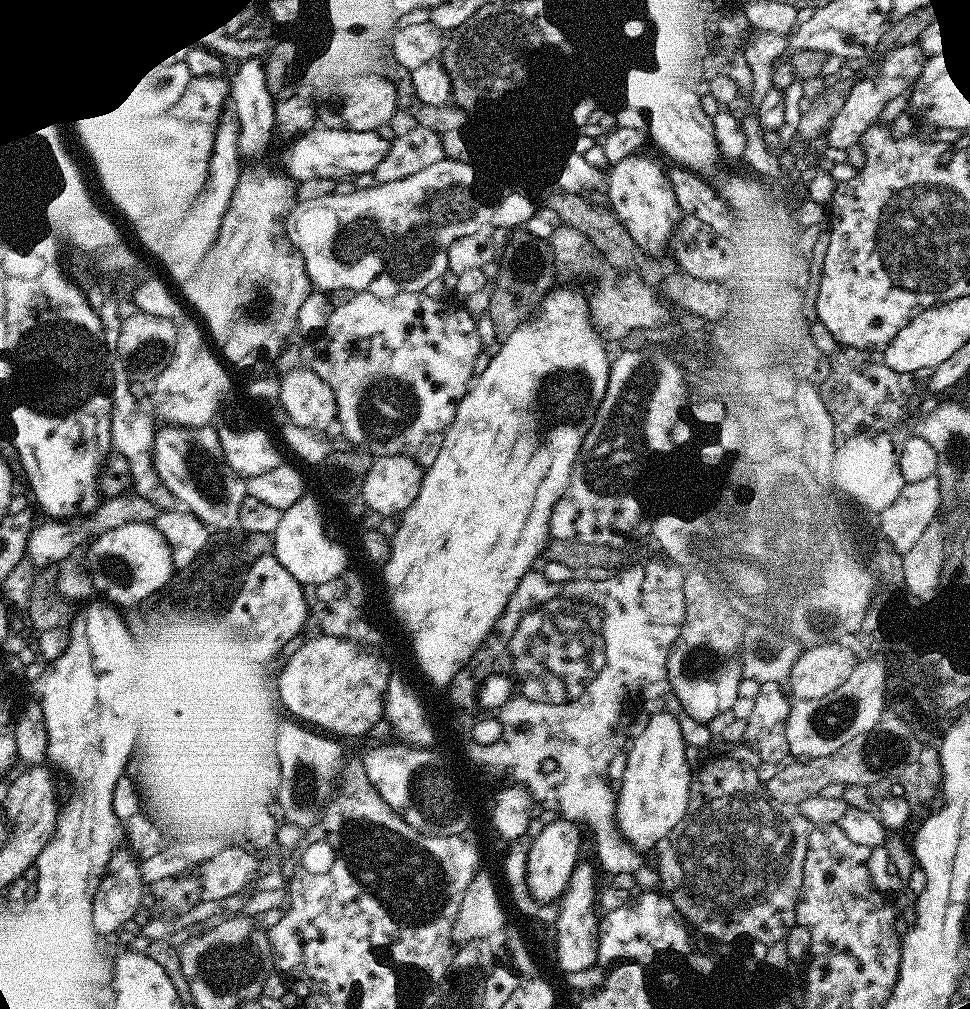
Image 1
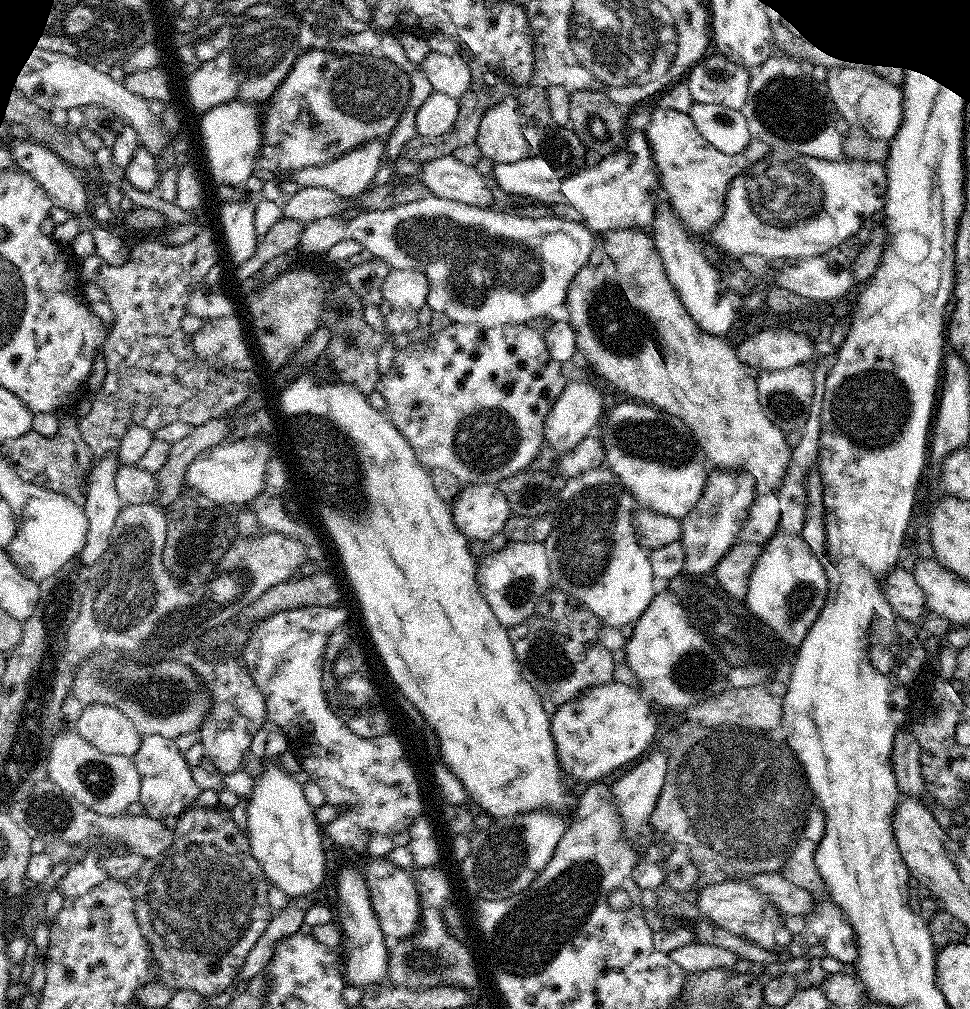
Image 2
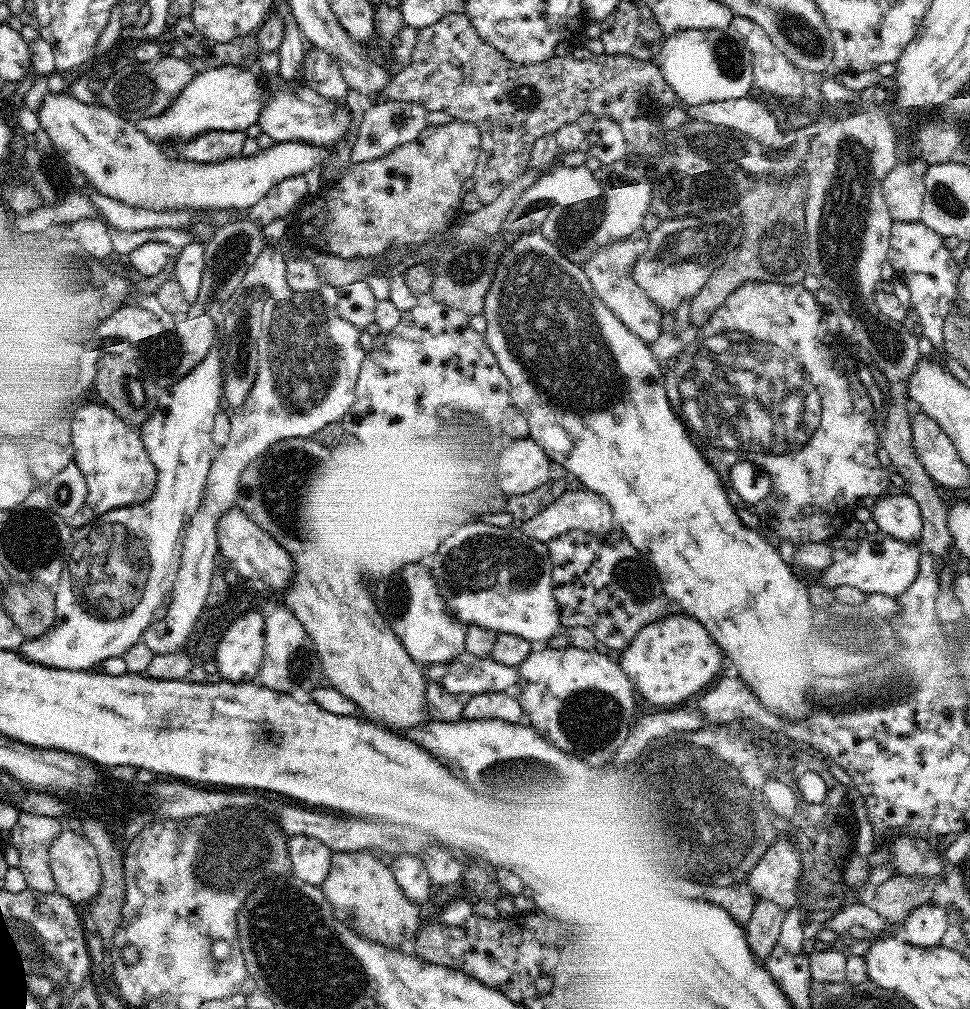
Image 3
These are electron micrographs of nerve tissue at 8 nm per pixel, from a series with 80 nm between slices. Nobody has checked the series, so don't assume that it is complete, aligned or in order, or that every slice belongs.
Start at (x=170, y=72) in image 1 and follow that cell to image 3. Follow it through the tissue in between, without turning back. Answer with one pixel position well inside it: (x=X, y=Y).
(x=66, y=493)

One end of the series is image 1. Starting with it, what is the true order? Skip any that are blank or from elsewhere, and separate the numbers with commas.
1, 2, 3

